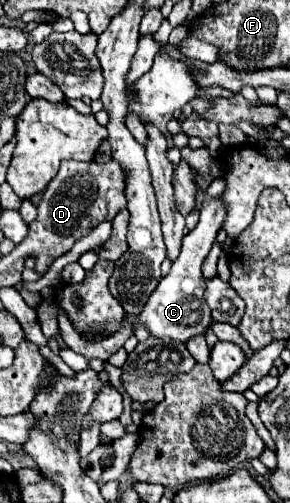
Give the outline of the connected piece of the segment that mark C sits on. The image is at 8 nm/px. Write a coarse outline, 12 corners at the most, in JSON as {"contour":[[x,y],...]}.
{"contour":[[207,197],[181,255],[137,319],[187,343],[213,323],[201,263],[223,227]]}

